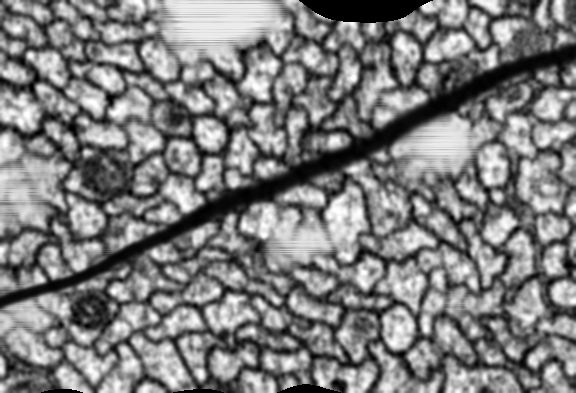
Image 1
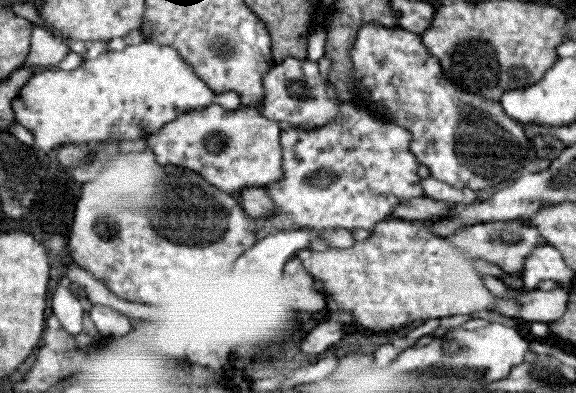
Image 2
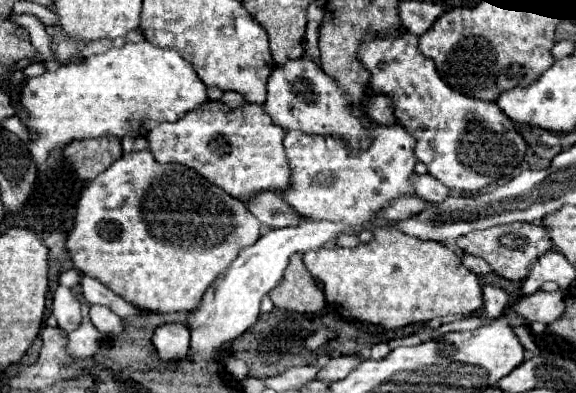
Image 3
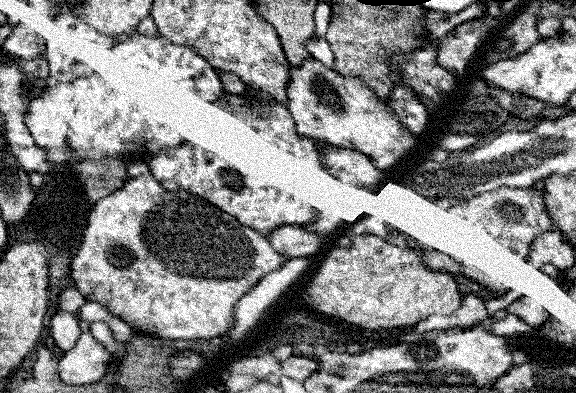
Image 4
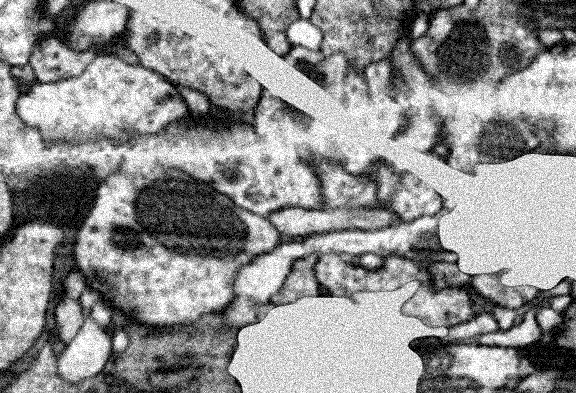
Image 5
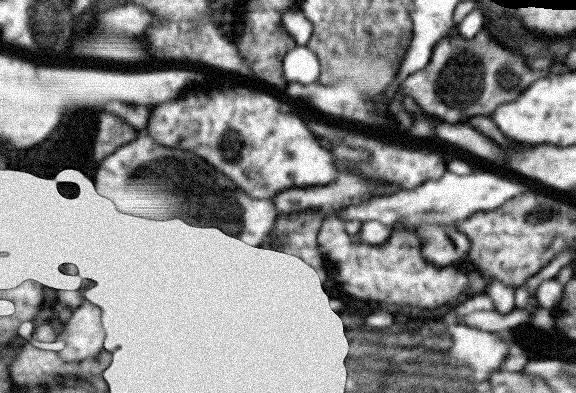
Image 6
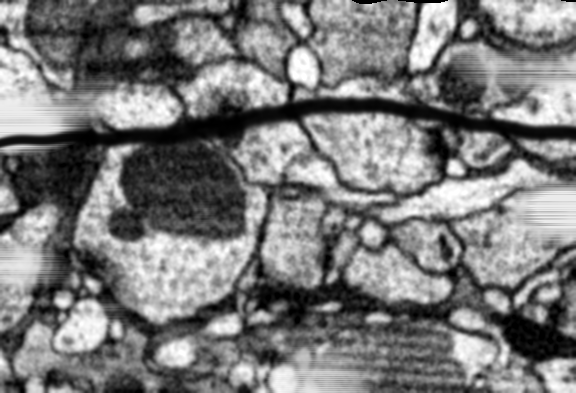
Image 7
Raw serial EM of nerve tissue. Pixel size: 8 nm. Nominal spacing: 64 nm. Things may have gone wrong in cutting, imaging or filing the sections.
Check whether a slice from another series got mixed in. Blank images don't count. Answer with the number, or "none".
1

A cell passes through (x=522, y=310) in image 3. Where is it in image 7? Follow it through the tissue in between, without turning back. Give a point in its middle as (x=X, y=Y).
(x=550, y=296)

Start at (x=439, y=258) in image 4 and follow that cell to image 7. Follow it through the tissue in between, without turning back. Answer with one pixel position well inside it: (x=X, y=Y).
(x=432, y=245)

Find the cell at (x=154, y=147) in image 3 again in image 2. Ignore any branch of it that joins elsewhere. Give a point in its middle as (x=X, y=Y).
(x=239, y=149)

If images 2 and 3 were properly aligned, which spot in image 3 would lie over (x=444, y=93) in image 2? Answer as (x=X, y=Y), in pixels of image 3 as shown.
(x=444, y=93)

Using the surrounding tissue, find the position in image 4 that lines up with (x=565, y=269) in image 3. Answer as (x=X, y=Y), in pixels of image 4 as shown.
(x=561, y=247)

